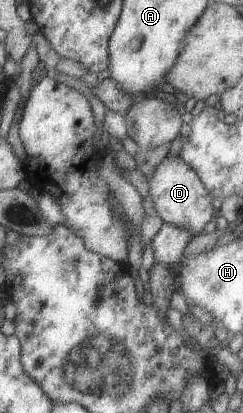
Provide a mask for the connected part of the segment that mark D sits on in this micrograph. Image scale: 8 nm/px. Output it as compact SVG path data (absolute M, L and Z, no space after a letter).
M165 157L147 178L148 195L152 199L154 209L161 221L168 225L182 227L194 237L203 233L203 229L216 215L217 211L212 208L212 197L202 185L196 172L179 157Z

